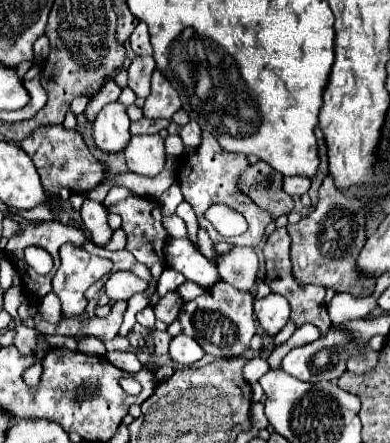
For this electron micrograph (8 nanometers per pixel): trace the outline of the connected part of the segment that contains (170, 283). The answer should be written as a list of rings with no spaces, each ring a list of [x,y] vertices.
[[[166,267],[160,281],[158,281],[158,287],[156,287],[158,297],[164,297],[168,291],[176,291],[184,281],[186,281],[186,277],[182,273],[174,271],[172,267]]]

